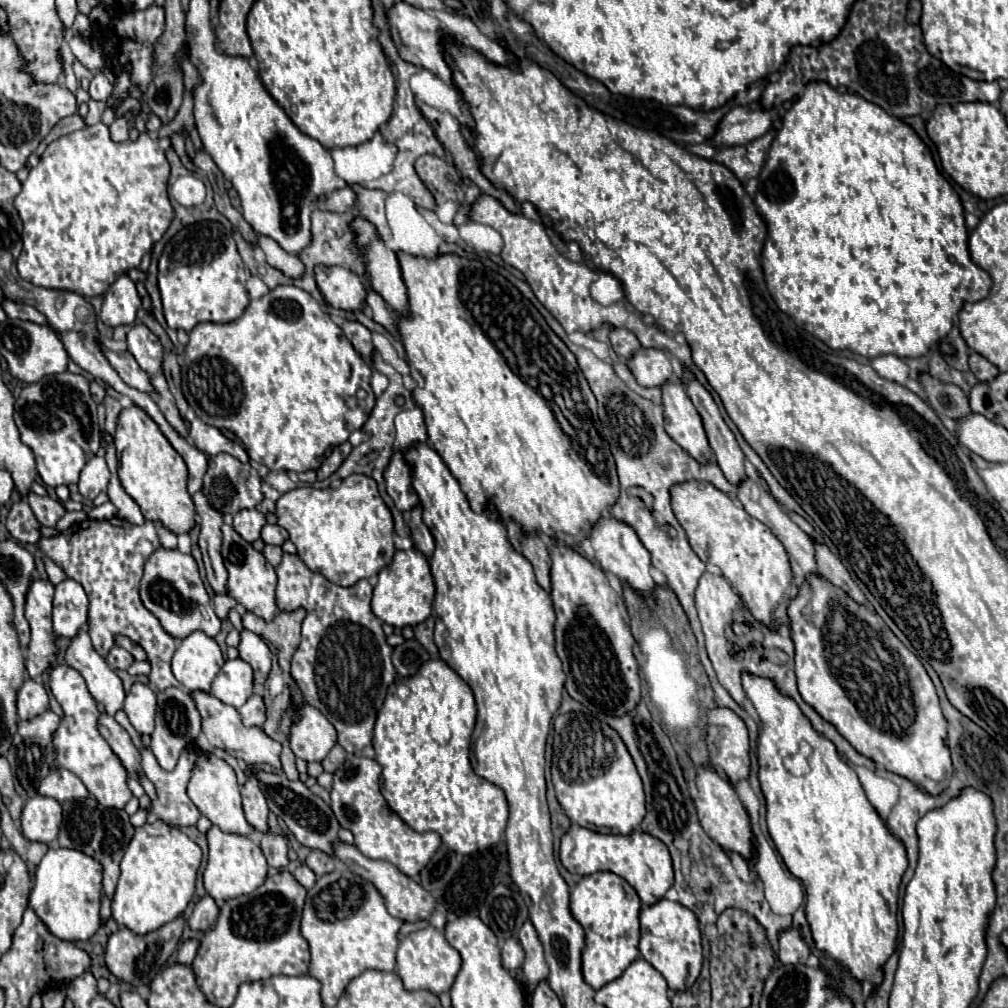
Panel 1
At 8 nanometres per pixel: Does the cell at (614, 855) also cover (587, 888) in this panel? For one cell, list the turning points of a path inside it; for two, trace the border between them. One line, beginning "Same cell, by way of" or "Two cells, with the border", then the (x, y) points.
Two cells, with the border (579, 878), (590, 876), (595, 872), (613, 872), (613, 874), (624, 878), (635, 888), (642, 905)

